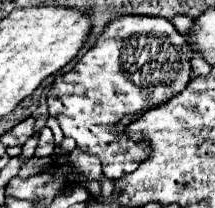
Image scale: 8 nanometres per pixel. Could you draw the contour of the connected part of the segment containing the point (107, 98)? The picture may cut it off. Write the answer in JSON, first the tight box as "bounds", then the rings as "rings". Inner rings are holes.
{"bounds":[47,16,193,180],"rings":[[[119,16],[103,28],[101,36],[95,40],[91,50],[87,50],[81,56],[81,60],[75,64],[71,72],[65,72],[63,76],[55,78],[51,90],[47,92],[49,114],[59,120],[63,134],[73,138],[83,152],[97,156],[101,160],[103,174],[109,180],[123,178],[125,174],[133,172],[139,166],[139,162],[147,156],[149,148],[129,140],[125,132],[113,132],[111,126],[119,122],[121,116],[125,114],[143,112],[147,108],[163,104],[173,94],[179,94],[191,80],[191,64],[189,64],[191,58],[193,54],[187,48],[187,44],[183,44],[183,36],[173,28],[173,24],[167,18],[131,16],[131,28],[129,28],[129,18]]]}

